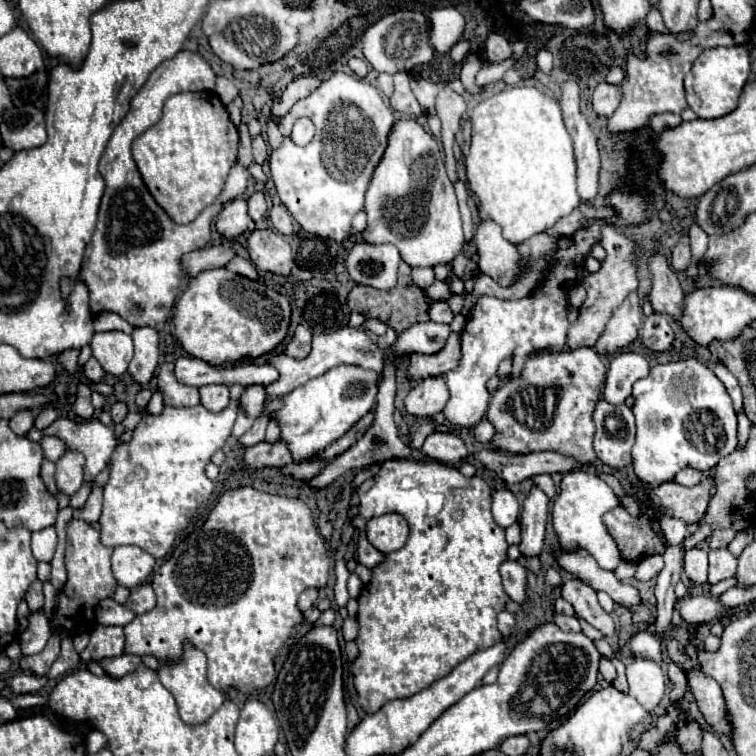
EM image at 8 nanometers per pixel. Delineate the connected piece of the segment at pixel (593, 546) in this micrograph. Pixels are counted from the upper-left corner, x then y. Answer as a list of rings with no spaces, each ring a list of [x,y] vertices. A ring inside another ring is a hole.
[[[584,470],[566,472],[560,480],[560,490],[552,506],[552,524],[558,534],[560,548],[562,550],[586,550],[598,562],[600,568],[614,570],[620,564],[622,556],[618,552],[614,538],[606,530],[602,516],[616,506],[620,506],[620,500],[602,478],[588,474]]]

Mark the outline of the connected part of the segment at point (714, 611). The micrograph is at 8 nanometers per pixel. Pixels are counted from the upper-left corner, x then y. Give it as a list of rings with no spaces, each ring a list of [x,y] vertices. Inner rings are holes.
[[[714,596],[682,598],[682,600],[676,600],[674,608],[680,612],[684,622],[712,622],[728,614],[728,610],[724,610],[718,604],[718,598]]]

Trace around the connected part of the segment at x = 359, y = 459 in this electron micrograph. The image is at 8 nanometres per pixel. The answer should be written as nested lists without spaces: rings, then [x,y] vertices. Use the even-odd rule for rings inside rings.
[[[388,360],[384,364],[384,370],[382,370],[384,378],[378,386],[378,404],[376,404],[376,418],[374,418],[374,424],[370,426],[370,430],[362,436],[362,440],[358,440],[350,450],[346,450],[344,454],[340,454],[338,458],[332,460],[332,464],[328,468],[322,470],[320,476],[316,476],[314,480],[306,482],[308,486],[312,488],[324,488],[328,484],[332,484],[336,478],[340,478],[344,472],[352,470],[352,468],[364,468],[364,466],[372,466],[372,464],[382,464],[382,462],[388,462],[388,460],[394,460],[394,458],[410,458],[410,460],[424,460],[426,456],[422,454],[422,450],[418,448],[412,448],[408,444],[404,444],[398,434],[396,434],[396,422],[392,418],[392,412],[394,412],[394,396],[396,396],[396,366]]]

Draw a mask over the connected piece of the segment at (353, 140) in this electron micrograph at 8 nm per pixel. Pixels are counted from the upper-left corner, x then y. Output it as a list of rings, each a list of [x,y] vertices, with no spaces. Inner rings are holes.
[[[336,72],[332,78],[324,80],[318,90],[314,90],[308,98],[296,102],[294,108],[284,118],[280,118],[278,128],[284,134],[284,142],[278,150],[272,150],[270,154],[270,172],[272,172],[272,180],[276,184],[282,204],[292,212],[296,222],[306,232],[322,236],[322,238],[330,238],[336,242],[342,242],[350,236],[352,218],[364,208],[364,196],[370,184],[370,176],[374,168],[378,166],[378,160],[382,160],[384,156],[390,128],[394,128],[396,120],[398,118],[396,118],[394,106],[390,110],[390,106],[382,100],[376,86],[342,72]],[[302,116],[312,118],[312,122],[316,124],[316,136],[312,138],[310,144],[296,146],[290,140],[290,132],[294,122]]]

